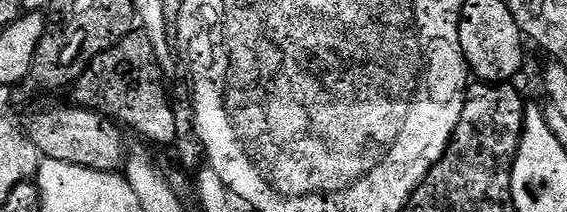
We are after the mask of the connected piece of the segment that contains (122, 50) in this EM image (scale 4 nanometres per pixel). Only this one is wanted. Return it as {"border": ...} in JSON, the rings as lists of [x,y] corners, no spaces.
{"border":[[[135,29],[128,33],[112,49],[97,55],[82,76],[72,85],[73,102],[80,107],[86,107],[89,111],[98,111],[101,115],[117,121],[123,128],[135,131],[143,135],[150,143],[173,144],[176,137],[176,117],[174,116],[174,104],[171,96],[166,96],[166,91],[157,83],[159,72],[156,70],[156,60],[152,41],[147,37],[145,31]]]}

